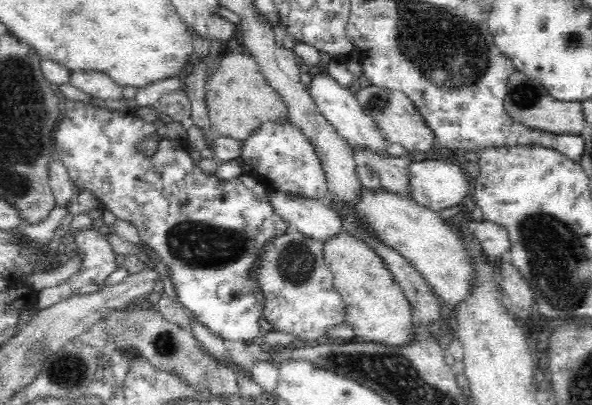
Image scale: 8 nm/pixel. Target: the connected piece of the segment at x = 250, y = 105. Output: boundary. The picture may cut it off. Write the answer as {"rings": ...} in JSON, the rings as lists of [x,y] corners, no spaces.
{"rings":[[[233,52],[224,56],[218,69],[207,77],[205,94],[210,127],[214,127],[216,135],[244,142],[264,123],[291,122],[283,99],[261,74],[252,55]]]}

